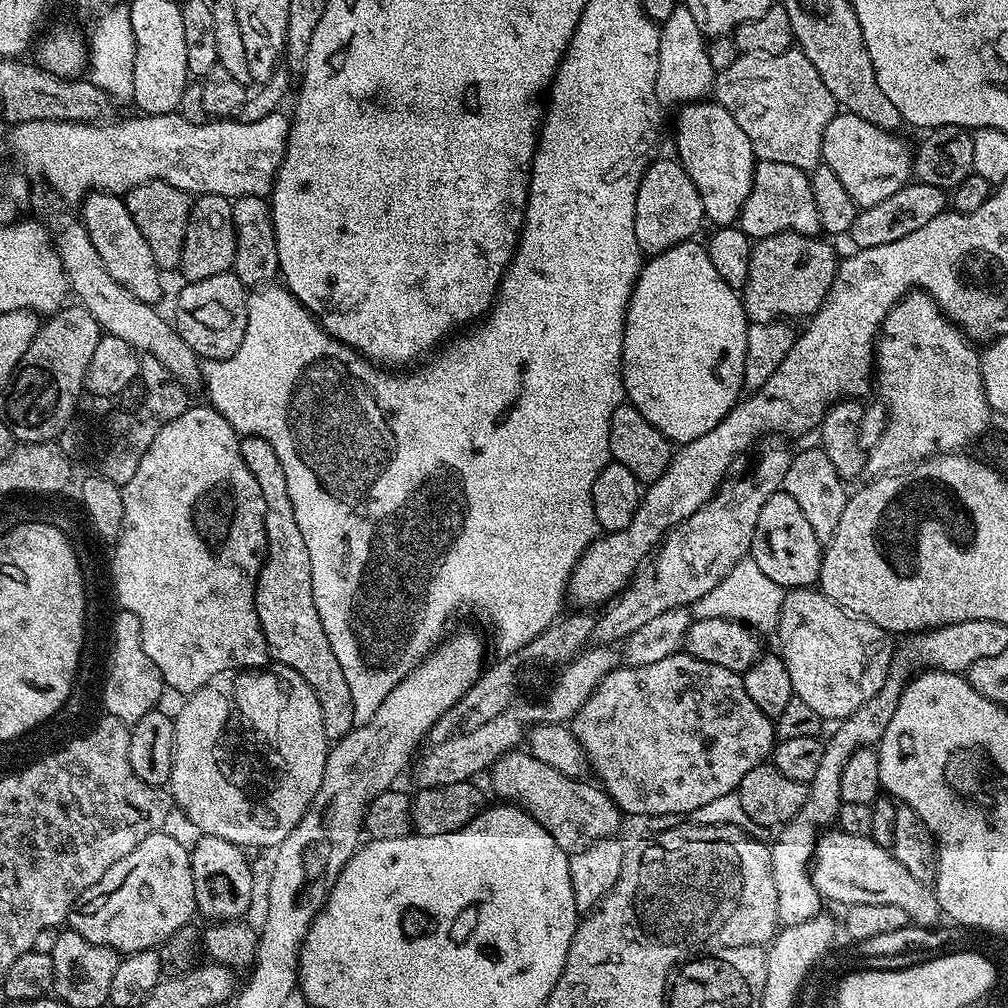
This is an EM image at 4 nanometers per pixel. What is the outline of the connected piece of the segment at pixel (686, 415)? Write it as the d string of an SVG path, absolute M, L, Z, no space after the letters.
M695 239L683 240L678 246L651 257L641 267L640 277L636 279L636 285L628 303L628 313L624 323L624 345L620 359L620 377L624 379L624 394L627 403L635 406L638 414L642 414L642 418L646 418L646 422L650 422L650 426L654 426L654 430L658 430L676 446L694 442L694 438L702 438L702 434L714 430L714 426L718 426L718 422L722 422L722 418L726 418L728 411L736 405L736 401L741 399L742 393L745 391L746 334L750 321L744 312L744 301L737 289L726 286L726 282L722 282L718 270L714 270L714 262L710 262L707 247L703 243L696 243Z

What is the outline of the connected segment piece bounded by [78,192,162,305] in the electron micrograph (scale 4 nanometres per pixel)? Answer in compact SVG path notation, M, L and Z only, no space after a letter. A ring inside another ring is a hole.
M89 192L79 205L78 216L86 234L90 234L90 242L94 242L94 250L98 250L98 258L102 258L102 266L106 266L106 274L130 290L134 298L155 305L160 296L162 273L154 262L150 245L142 238L142 230L134 226L134 218L130 218L130 210L123 199L115 192Z

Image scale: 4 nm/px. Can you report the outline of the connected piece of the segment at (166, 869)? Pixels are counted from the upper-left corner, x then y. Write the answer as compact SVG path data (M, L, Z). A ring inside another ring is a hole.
M161 830L138 842L138 846L134 846L134 850L126 854L122 862L114 862L114 866L110 866L110 870L106 870L106 874L102 874L102 878L98 878L98 882L90 886L90 890L82 893L69 910L66 924L71 931L82 934L86 942L113 948L118 954L127 954L147 948L159 949L180 927L193 923L196 915L189 845L175 840L168 830Z

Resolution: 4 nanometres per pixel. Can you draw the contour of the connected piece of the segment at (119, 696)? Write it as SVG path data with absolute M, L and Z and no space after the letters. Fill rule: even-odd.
M120 610L112 619L114 655L111 659L111 676L108 678L108 688L105 691L107 715L118 718L122 723L131 726L142 718L142 714L157 711L160 699L166 693L166 685L158 666L150 662L146 650L142 650L142 626L140 619L134 614Z

